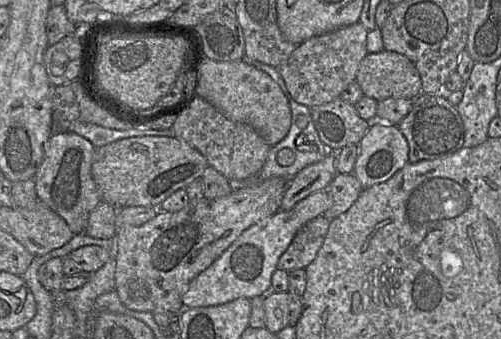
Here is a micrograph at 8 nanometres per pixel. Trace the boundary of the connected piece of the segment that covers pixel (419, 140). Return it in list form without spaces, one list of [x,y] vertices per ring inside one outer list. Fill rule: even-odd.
[[[444,92],[418,95],[412,101],[410,112],[396,126],[407,140],[410,163],[445,157],[463,147],[464,125],[462,118],[456,107],[448,101]]]

